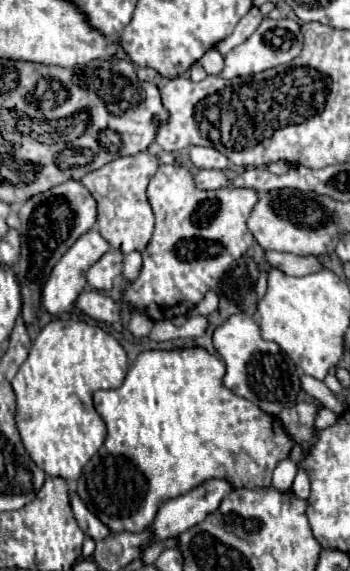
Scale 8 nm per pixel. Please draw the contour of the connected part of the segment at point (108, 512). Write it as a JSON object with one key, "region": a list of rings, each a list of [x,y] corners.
{"region":[[[204,348],[146,350],[136,358],[120,388],[94,394],[94,408],[108,428],[108,436],[98,456],[84,466],[76,492],[110,532],[144,532],[166,500],[178,498],[210,478],[226,478],[234,488],[270,486],[276,464],[290,456],[294,440],[278,418],[224,388],[224,374],[224,362]]]}

